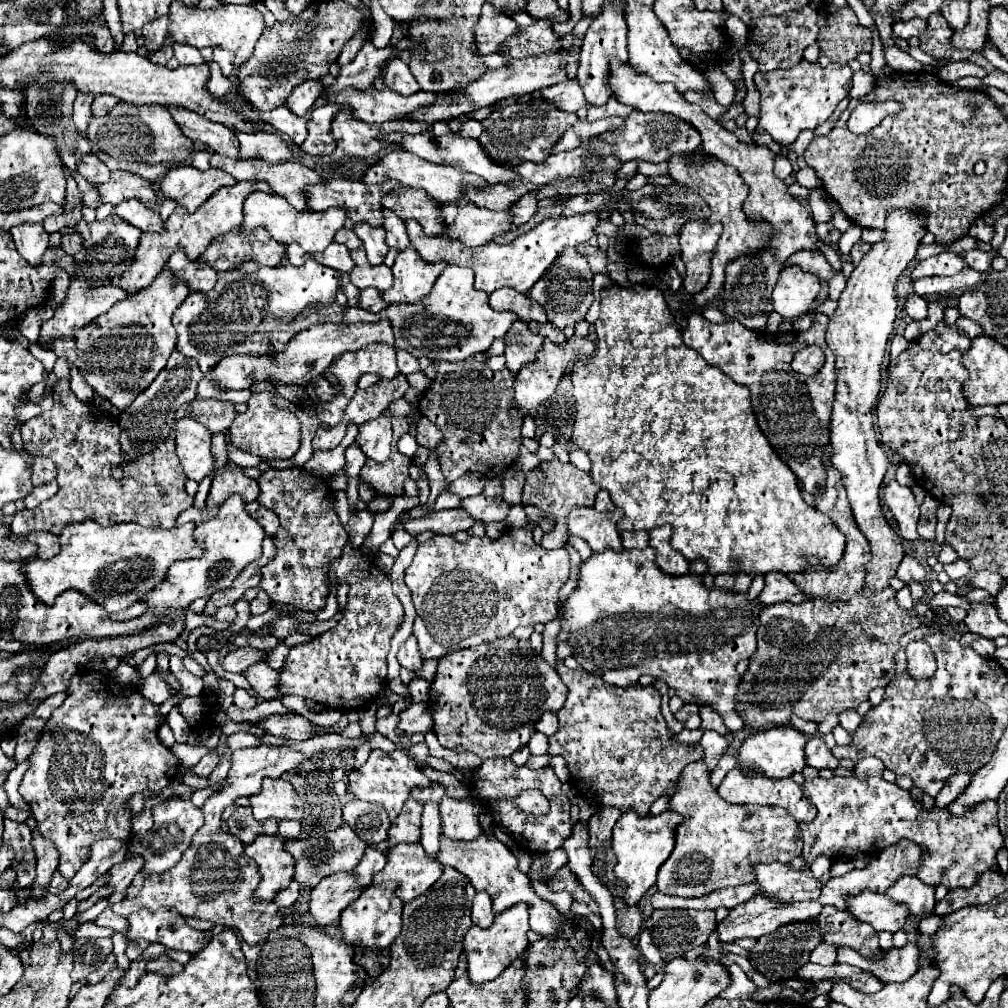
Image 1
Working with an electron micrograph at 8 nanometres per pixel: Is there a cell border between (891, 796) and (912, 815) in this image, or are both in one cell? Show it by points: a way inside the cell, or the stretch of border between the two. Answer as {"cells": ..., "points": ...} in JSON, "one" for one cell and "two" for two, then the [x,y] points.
{"cells":"one","points":[[905,796]]}

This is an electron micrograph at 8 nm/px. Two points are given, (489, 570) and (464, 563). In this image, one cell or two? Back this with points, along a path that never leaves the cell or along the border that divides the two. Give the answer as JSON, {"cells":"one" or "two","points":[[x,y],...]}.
{"cells":"one","points":[[477,567]]}

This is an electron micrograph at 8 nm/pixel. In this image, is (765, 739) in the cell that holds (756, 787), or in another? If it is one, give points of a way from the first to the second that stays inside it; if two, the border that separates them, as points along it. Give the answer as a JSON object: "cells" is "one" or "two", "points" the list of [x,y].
{"cells":"two","points":[[738,766],[750,778],[755,778],[759,775],[771,778],[772,780],[790,777]]}

